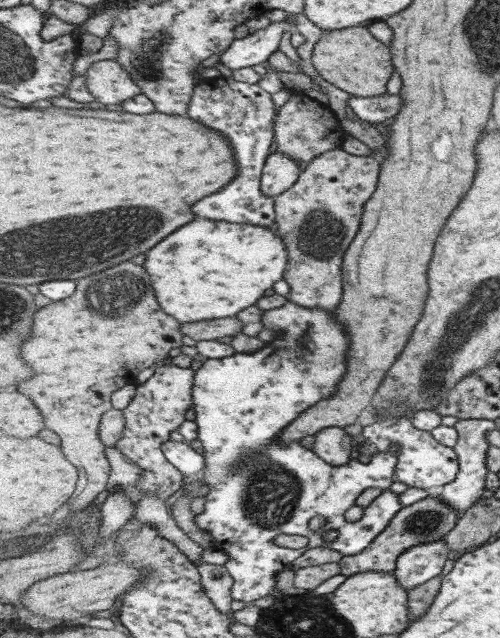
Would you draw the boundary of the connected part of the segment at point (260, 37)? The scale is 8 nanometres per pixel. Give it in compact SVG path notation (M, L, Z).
M290 16L284 21L270 23L246 37L235 39L230 48L219 56L219 62L233 72L255 64L266 64L271 55L278 51L277 48L287 32L296 32L294 19Z

